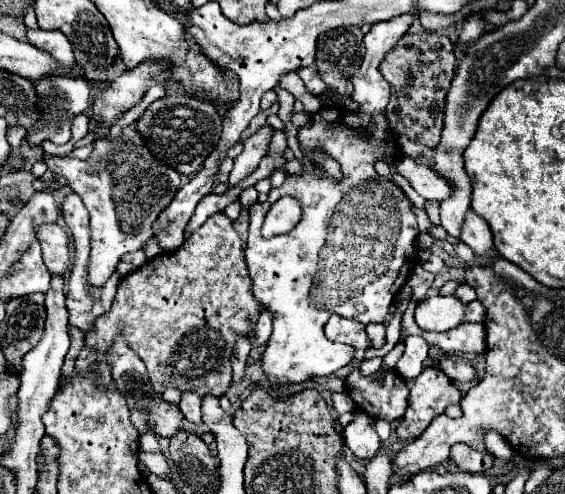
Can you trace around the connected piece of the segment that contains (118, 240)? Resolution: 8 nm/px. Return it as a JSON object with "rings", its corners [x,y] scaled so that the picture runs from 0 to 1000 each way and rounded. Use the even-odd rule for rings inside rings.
{"rings":[[[241,247],[219,255],[216,271],[202,283],[181,279],[181,287],[166,287],[166,304],[156,324],[88,316],[81,332],[88,348],[120,360],[124,381],[145,401],[159,429],[163,506],[156,567],[170,583],[181,583],[205,551],[216,514],[241,510],[258,498],[273,478],[269,449],[308,405],[308,393],[319,381],[319,352],[269,316],[255,279],[244,271]]]}

